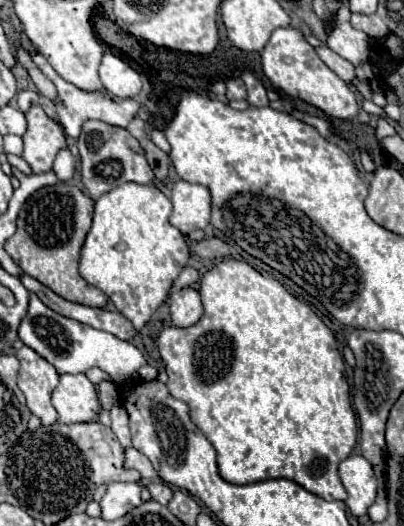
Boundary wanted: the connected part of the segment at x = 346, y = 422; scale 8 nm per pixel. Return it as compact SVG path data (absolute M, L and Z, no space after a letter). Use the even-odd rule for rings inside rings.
M227 258L219 264L215 264L209 272L205 272L205 276L201 278L201 288L199 288L201 300L203 300L203 308L205 314L201 316L201 320L195 326L189 328L165 328L159 334L159 354L161 360L165 362L165 370L167 370L167 388L169 392L187 402L191 408L191 420L195 422L195 426L209 438L209 442L215 446L217 450L217 464L219 464L219 474L231 482L231 484L251 484L251 482L259 482L259 480L269 480L269 478L287 478L297 482L299 486L303 486L305 490L325 498L325 500L347 500L347 492L339 480L339 472L337 466L339 462L343 462L351 450L355 448L357 442L357 418L351 406L351 394L349 394L349 382L345 376L345 362L341 352L337 350L337 340L333 336L333 332L323 324L323 320L301 300L297 300L293 294L289 294L281 282L277 282L271 276L263 276L257 270L253 270L249 264L241 262L241 260L233 260Z

